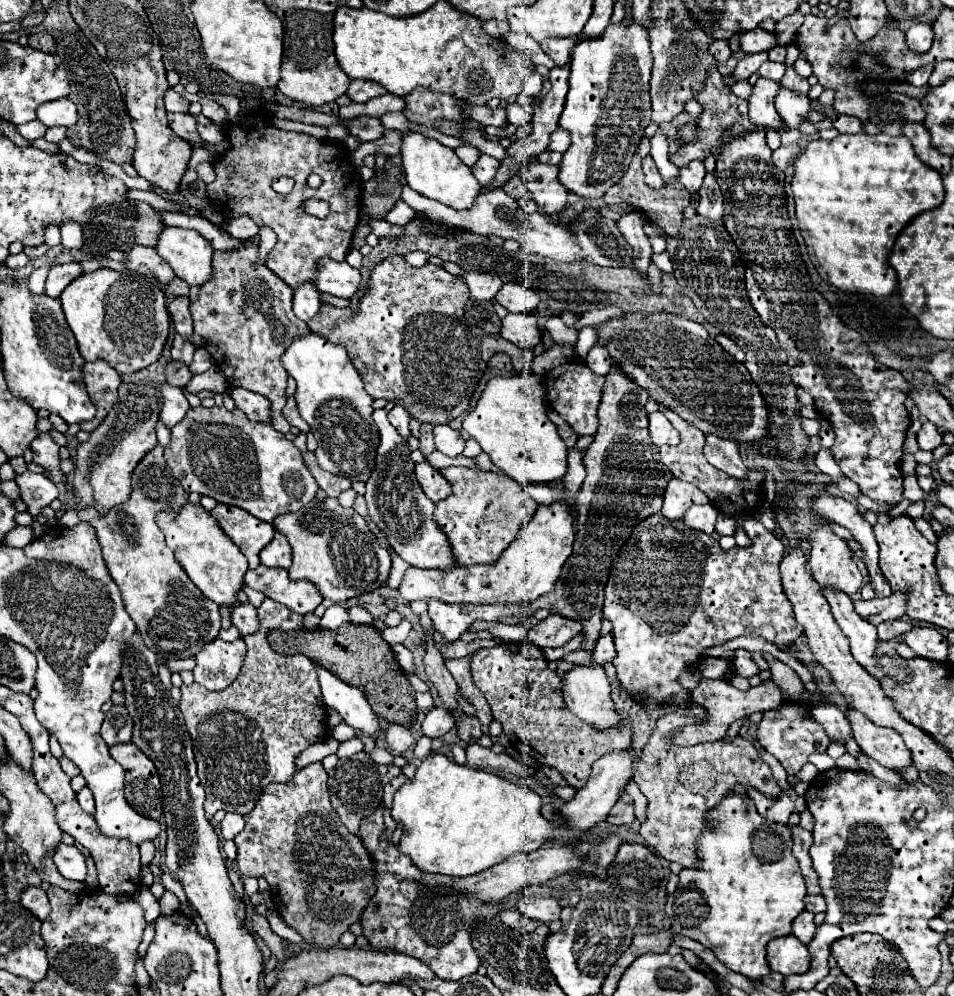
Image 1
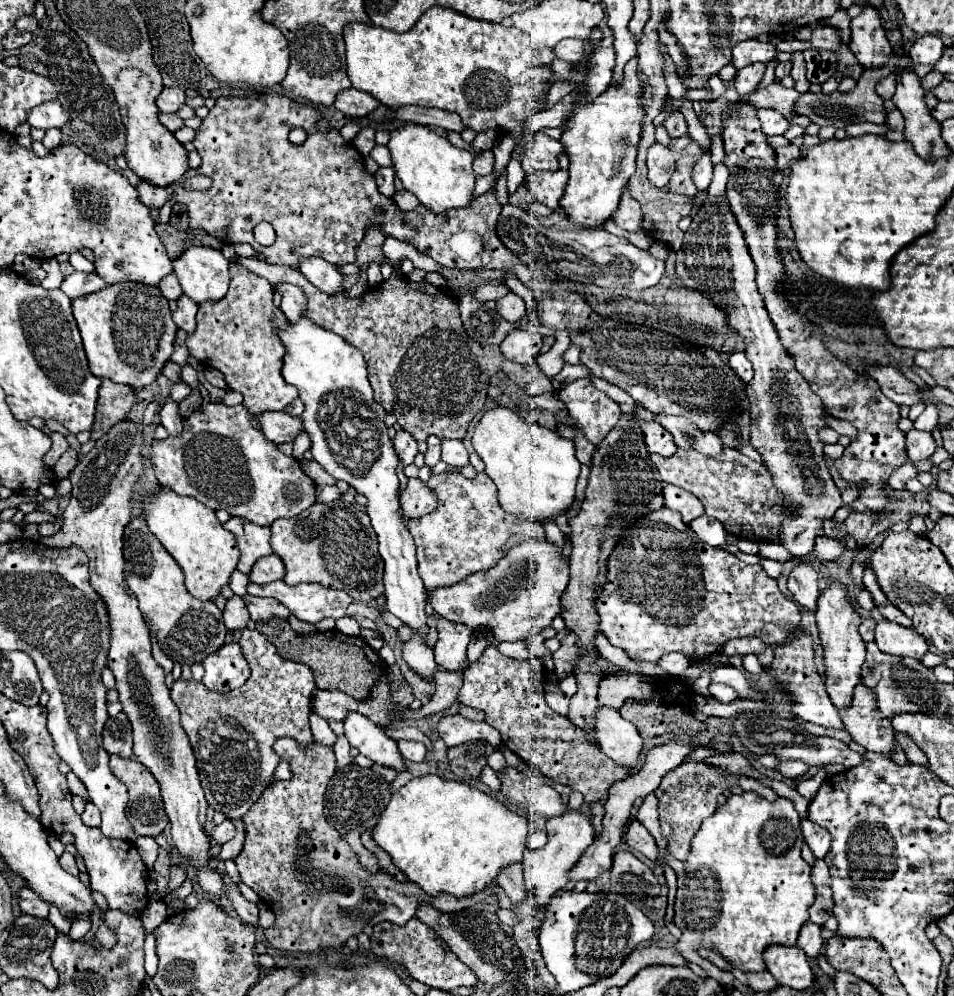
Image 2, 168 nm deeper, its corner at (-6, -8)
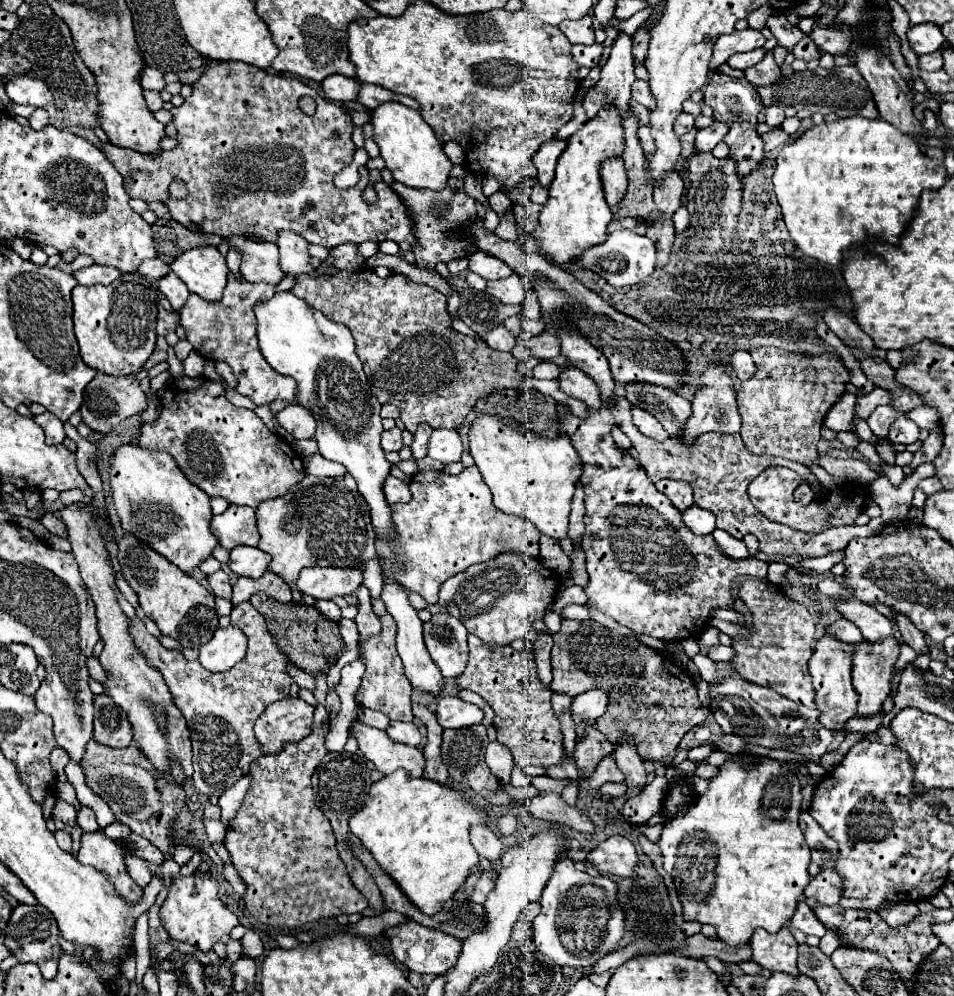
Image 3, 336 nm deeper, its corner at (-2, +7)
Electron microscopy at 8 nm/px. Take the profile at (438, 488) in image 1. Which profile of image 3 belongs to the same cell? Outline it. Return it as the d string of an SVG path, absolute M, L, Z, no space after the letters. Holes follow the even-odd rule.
M392 475L384 481L384 495L392 503L408 503L412 499L412 493L408 489L408 481L396 479Z

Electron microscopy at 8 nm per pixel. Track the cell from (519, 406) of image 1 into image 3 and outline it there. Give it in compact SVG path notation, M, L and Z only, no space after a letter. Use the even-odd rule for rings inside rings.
M480 415L472 427L470 427L470 453L474 457L476 467L482 473L484 483L490 487L494 495L494 505L504 513L514 513L520 517L526 517L540 533L562 539L568 533L568 515L570 515L570 499L574 495L574 485L580 477L580 459L576 457L576 451L572 449L572 441L564 437L562 433L554 439L532 435L526 431L512 429L502 417L498 415Z

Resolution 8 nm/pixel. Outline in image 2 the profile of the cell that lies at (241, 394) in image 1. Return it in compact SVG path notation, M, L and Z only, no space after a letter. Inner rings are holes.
M266 412L260 414L260 424L262 424L262 432L268 440L272 440L274 444L280 442L294 442L294 438L304 432L302 420L300 418L292 418L286 412Z

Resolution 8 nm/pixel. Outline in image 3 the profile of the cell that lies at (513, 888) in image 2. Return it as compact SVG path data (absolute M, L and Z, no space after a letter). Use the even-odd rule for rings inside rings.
M474 825L470 831L470 841L476 847L478 855L492 861L492 863L496 863L504 853L504 845L502 845L500 837L490 827Z

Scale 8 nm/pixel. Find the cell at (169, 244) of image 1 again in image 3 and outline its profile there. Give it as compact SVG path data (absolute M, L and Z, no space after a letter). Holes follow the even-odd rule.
M196 247L172 261L172 271L186 283L190 293L206 301L218 301L226 287L226 257L216 247Z

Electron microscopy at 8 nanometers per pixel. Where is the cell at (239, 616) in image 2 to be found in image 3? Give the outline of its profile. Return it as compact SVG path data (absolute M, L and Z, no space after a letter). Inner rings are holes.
M222 569L208 575L208 587L216 597L222 597L222 599L228 599L228 601L232 599L232 585L230 585L228 575Z

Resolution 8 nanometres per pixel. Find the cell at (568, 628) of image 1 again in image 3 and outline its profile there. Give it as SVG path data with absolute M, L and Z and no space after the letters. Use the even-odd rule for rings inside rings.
M564 619L562 629L552 637L554 679L550 689L574 697L588 689L604 687L610 693L610 707L614 709L608 709L600 717L600 731L610 743L618 741L620 733L628 733L642 759L662 761L678 747L684 733L702 725L710 715L710 709L698 699L692 675L638 641L612 633L596 621L570 619Z

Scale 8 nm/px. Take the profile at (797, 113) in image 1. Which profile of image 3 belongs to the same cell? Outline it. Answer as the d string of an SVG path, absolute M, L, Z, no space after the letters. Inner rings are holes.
M768 51L766 57L758 65L754 65L754 67L750 67L750 69L744 71L744 77L754 87L764 87L764 85L776 83L782 77L782 73L780 73L780 67L776 65L774 57L772 57L772 51Z

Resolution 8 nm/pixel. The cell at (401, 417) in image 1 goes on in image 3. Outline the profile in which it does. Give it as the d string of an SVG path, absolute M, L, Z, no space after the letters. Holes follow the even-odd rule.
M394 427L382 433L382 449L384 451L400 451L402 449L402 429Z

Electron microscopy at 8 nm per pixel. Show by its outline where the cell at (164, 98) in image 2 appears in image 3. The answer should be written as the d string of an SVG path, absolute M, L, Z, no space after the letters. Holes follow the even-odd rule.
M144 67L144 71L142 71L142 87L144 87L144 89L156 89L156 91L162 91L162 89L166 87L164 73L162 73L160 69Z

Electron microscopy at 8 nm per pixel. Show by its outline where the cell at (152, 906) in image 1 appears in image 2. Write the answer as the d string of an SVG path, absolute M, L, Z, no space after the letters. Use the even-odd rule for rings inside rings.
M148 934L148 936L146 936L146 942L144 942L144 958L146 958L144 968L146 968L148 978L154 978L156 966L158 966L158 956L156 956L156 946L154 946L154 944L156 944L154 934Z

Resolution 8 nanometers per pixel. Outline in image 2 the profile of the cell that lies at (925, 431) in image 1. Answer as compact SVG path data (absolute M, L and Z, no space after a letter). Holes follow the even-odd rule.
M910 430L906 432L906 454L908 460L926 460L930 454L936 450L936 442L930 432L920 432L920 430Z

